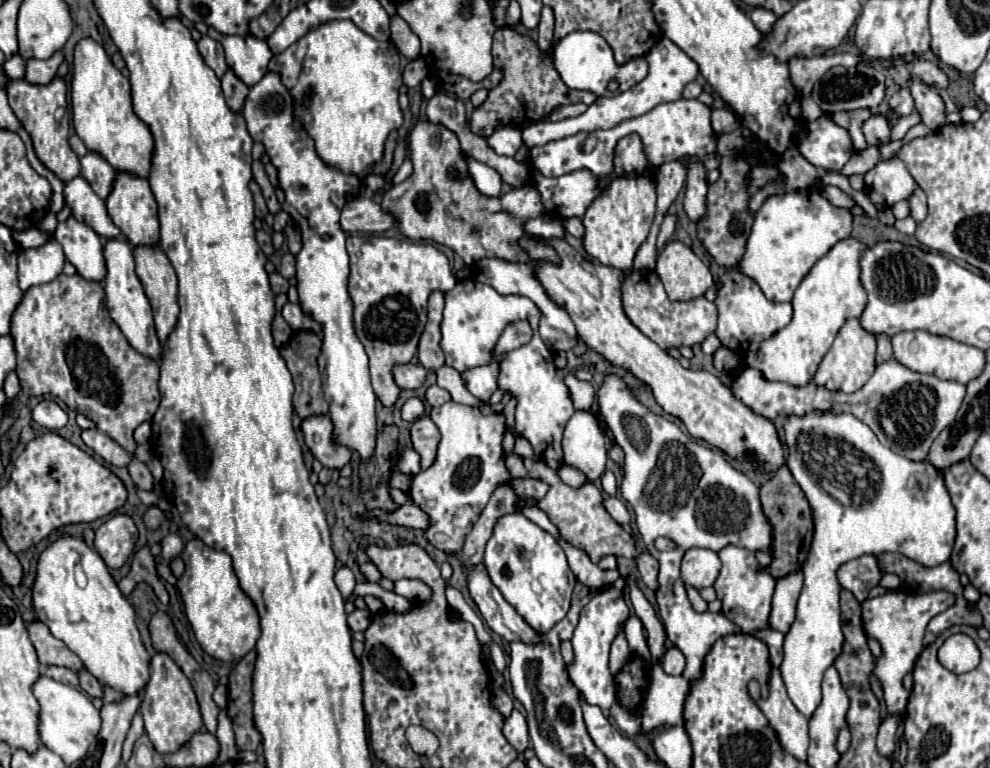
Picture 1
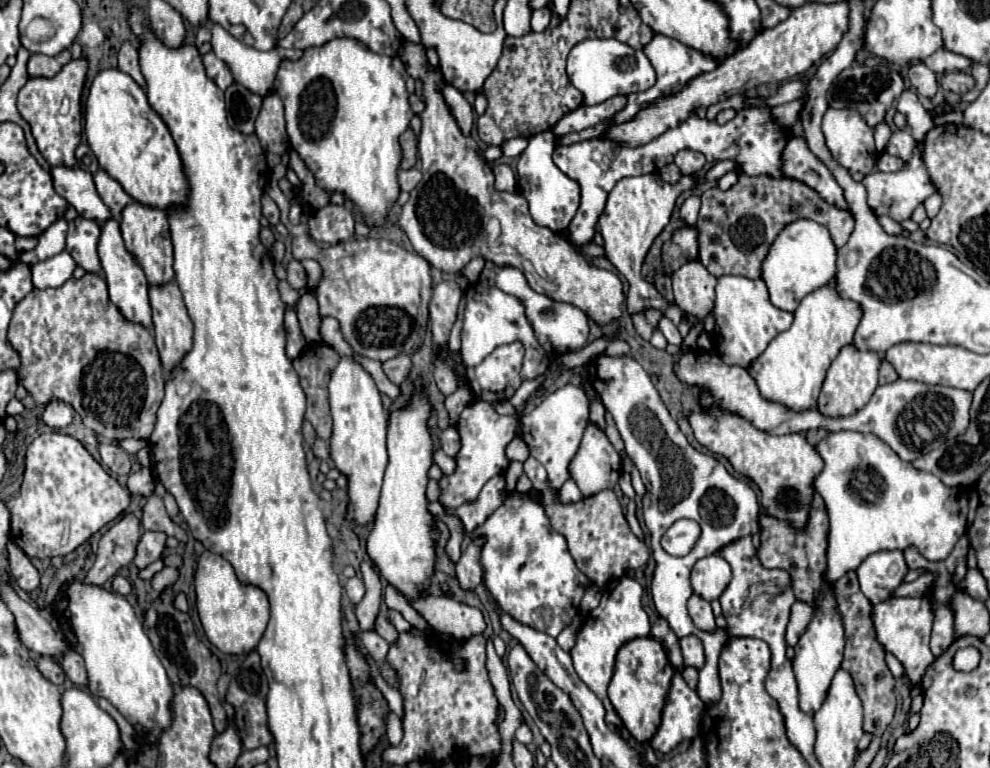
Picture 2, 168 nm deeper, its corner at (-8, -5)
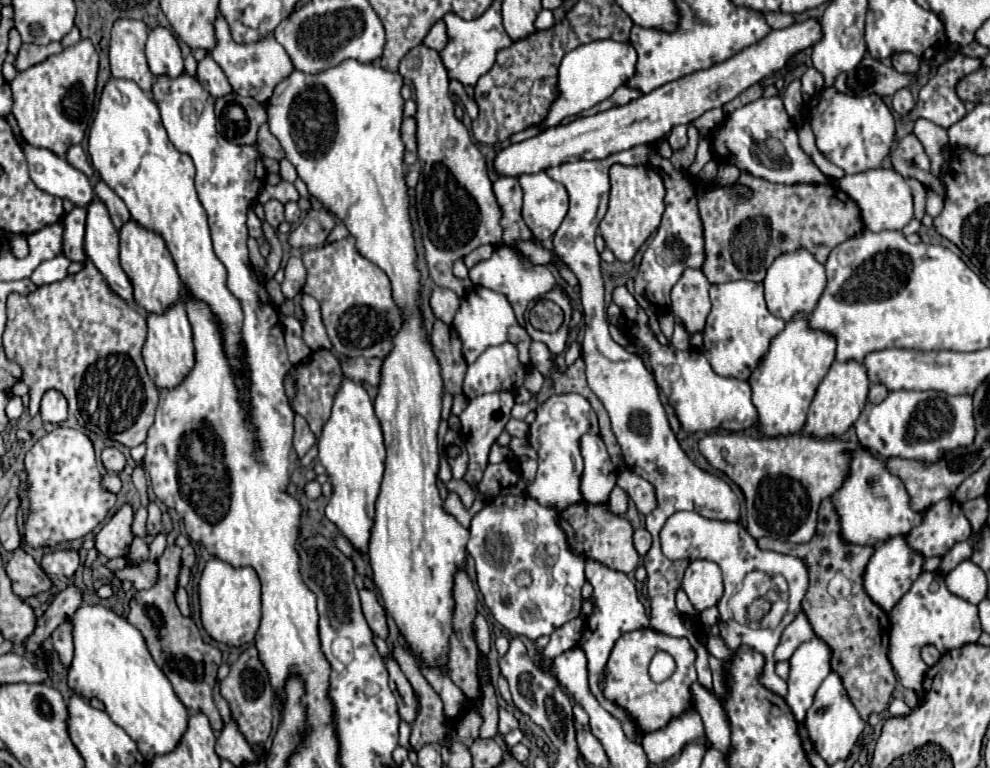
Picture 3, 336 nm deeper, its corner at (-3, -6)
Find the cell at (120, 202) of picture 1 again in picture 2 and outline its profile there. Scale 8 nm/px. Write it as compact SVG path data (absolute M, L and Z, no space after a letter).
M139 202L129 204L121 214L121 234L125 240L127 252L131 252L133 258L137 260L137 264L143 268L145 278L151 286L169 284L175 278L175 274L173 274L173 244L171 244L167 214L163 210L147 208L147 206L141 206Z

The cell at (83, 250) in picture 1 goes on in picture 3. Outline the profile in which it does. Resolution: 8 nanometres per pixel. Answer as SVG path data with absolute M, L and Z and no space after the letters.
M74 207L64 217L64 255L68 255L70 261L84 263L84 231L86 231L86 209Z

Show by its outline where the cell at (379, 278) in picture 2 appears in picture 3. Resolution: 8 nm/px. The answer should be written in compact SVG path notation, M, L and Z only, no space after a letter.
M352 237L308 249L302 253L302 261L308 269L304 293L312 295L320 303L320 307L324 307L324 325L326 325L328 337L330 337L334 349L338 351L338 355L384 359L388 355L388 351L392 351L392 339L398 335L398 331L404 323L402 309L392 299L392 285L390 285L388 275L356 251L356 241Z

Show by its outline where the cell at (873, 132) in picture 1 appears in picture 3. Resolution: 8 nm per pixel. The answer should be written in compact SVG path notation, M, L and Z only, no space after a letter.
M912 133L898 141L896 149L890 153L890 159L900 175L914 177L922 181L922 185L926 185L928 189L934 189L936 193L944 195L944 187L940 179L930 175L930 161L922 149L922 143Z

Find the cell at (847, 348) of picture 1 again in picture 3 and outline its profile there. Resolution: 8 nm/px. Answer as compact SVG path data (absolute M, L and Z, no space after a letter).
M834 361L814 395L804 429L814 437L846 433L848 427L858 419L858 415L868 399L868 387L870 387L870 381L866 375L866 367L860 361L848 361L848 363Z

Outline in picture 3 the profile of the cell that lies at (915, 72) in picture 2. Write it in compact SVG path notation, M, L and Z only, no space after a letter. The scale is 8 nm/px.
M894 53L892 65L894 65L896 71L906 73L906 75L914 75L914 73L920 71L920 59L912 53Z

